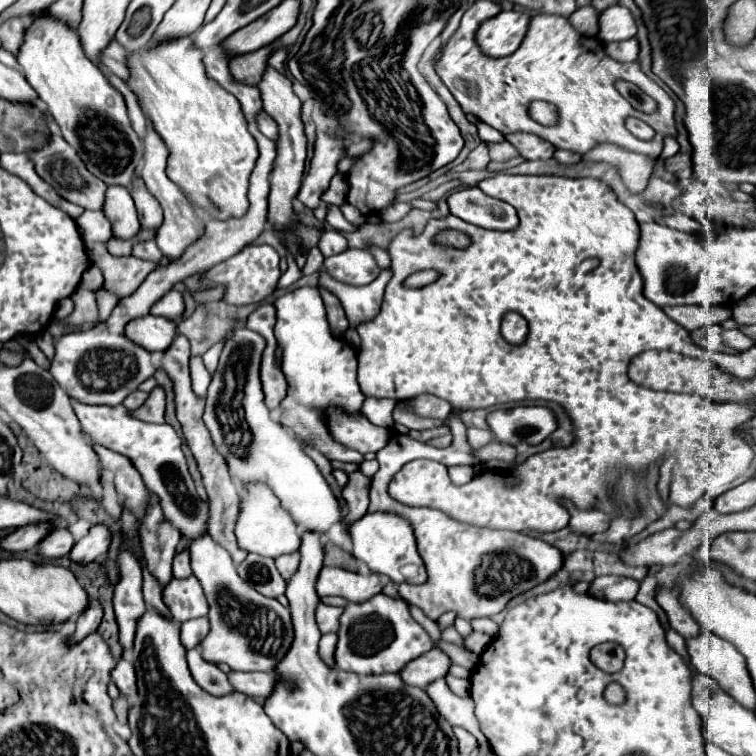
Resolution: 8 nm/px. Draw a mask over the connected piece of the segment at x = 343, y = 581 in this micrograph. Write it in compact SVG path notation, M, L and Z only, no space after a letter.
M323 567L315 585L319 597L341 595L349 603L367 601L373 595L381 593L383 587L385 587L385 581L379 579L379 575L375 573L361 575L361 573L341 569L341 567Z

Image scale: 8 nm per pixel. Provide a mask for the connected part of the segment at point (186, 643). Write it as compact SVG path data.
M207 617L191 619L181 625L181 645L185 649L199 647L199 639L203 639L203 635L207 635Z

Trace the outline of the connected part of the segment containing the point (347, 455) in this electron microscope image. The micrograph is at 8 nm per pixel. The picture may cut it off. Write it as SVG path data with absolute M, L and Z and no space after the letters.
M302 287L286 293L275 301L275 309L275 337L281 347L281 369L289 383L287 397L279 405L281 425L291 429L301 443L315 447L329 461L361 463L363 455L359 451L351 451L331 437L325 415L329 407L339 407L349 415L361 413L365 395L357 385L357 349L351 349L343 337L333 337L318 288Z

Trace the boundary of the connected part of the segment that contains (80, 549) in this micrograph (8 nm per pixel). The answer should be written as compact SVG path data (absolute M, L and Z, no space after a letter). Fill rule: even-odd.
M93 525L89 529L89 533L73 545L69 555L75 563L91 563L107 553L109 543L111 543L109 527L107 525Z

